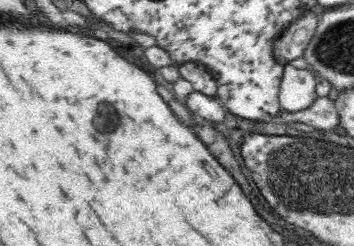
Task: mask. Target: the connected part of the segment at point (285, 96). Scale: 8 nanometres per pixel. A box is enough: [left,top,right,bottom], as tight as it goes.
[278,64,317,111]

